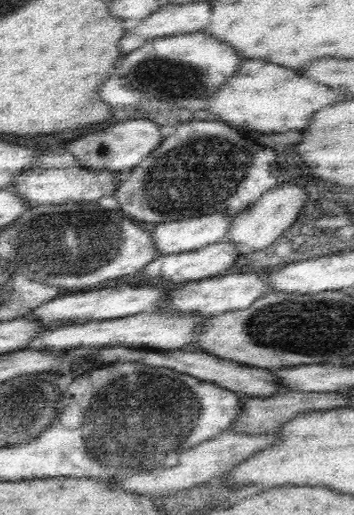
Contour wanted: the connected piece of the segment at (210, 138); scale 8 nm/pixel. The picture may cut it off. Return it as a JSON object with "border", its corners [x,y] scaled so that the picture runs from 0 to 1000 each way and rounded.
{"border":[[[534,235],[503,241],[492,260],[463,268],[460,276],[455,276],[455,280],[449,280],[449,283],[438,287],[438,291],[427,295],[427,299],[421,299],[421,303],[415,303],[398,318],[393,318],[393,324],[384,324],[353,338],[353,344],[336,353],[336,361],[325,365],[319,383],[325,383],[328,388],[333,388],[333,396],[339,396],[342,408],[336,412],[359,412],[359,416],[364,416],[359,423],[376,423],[387,435],[393,435],[393,431],[404,431],[404,435],[398,435],[404,443],[429,443],[455,433],[475,433],[542,419],[588,417],[613,410],[619,410],[619,414],[653,414],[653,417],[658,414],[681,414],[692,406],[701,406],[723,388],[732,388],[732,383],[749,379],[751,373],[771,369],[771,365],[782,361],[782,346],[788,346],[788,342],[794,342],[794,330],[788,326],[788,315],[782,315],[782,299],[777,299],[777,291],[771,291],[771,287],[749,287],[749,283],[720,280],[720,276],[715,276],[715,272],[703,272],[703,268],[686,268],[686,264],[675,260],[675,252],[669,252],[669,249],[653,247],[653,243],[630,239],[630,235]]]}

